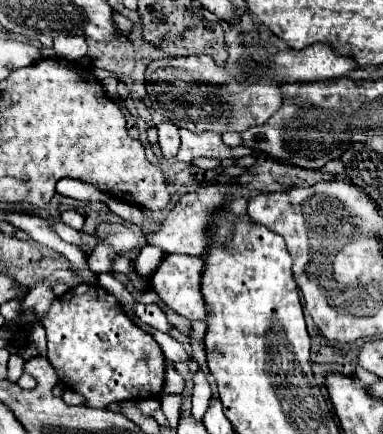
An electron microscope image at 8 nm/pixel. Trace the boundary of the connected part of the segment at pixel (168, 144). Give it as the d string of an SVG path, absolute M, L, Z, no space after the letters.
M165 120L157 124L157 130L159 130L159 146L163 150L163 156L175 158L179 150L179 128L173 122Z

